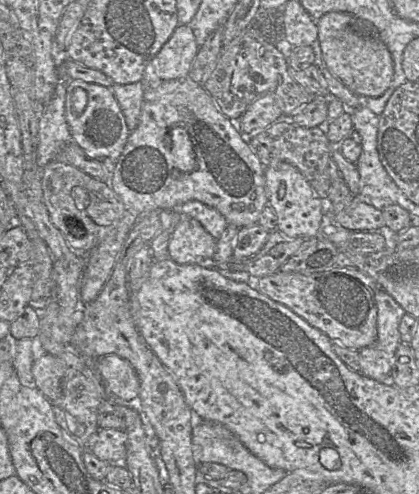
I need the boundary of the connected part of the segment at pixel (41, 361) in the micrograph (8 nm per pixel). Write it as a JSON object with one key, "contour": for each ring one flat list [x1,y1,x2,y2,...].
{"contour":[[44,352,37,357,32,366,34,386,49,400,55,401,60,395,61,380,65,365,57,357]]}

